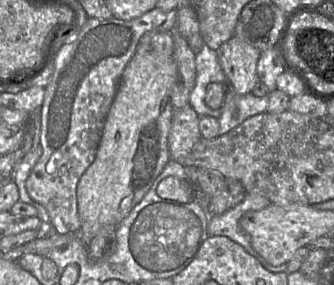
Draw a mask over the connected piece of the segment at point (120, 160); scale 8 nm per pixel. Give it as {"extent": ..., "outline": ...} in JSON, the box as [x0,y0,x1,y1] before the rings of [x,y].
{"extent":[77,32,177,245],"outline":[[[147,32],[141,37],[134,56],[126,65],[104,123],[95,160],[83,173],[77,185],[78,214],[81,222],[79,233],[86,245],[89,245],[101,227],[117,226],[130,213],[171,159],[168,136],[174,113],[171,92],[177,77],[177,65],[173,55],[158,55],[151,48],[154,33],[156,32]]]}

